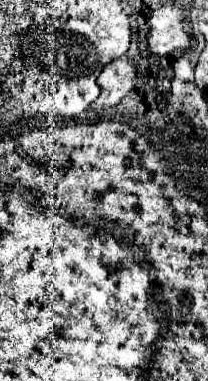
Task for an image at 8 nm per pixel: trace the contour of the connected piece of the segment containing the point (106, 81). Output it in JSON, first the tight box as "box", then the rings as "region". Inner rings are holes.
{"box":[98,56,138,106],"region":[[[128,56],[112,60],[112,64],[108,64],[98,76],[98,86],[102,88],[102,94],[98,98],[100,106],[118,104],[134,88],[136,72],[138,68],[128,60]]]}

